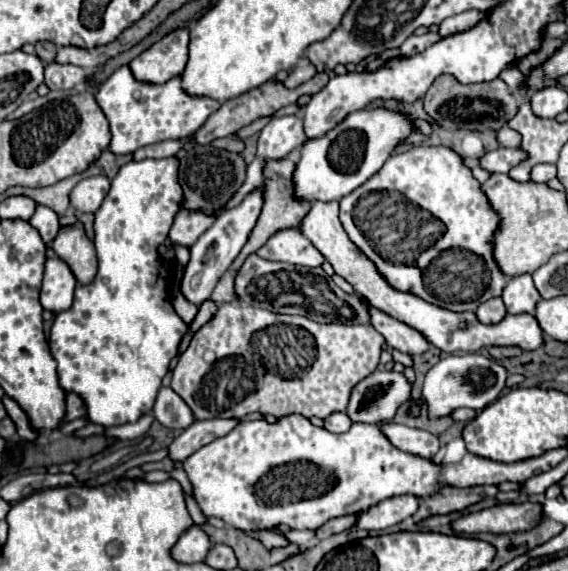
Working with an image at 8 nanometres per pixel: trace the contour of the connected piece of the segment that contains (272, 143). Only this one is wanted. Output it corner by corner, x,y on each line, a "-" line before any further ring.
299,116
273,118
259,134
257,154
265,154
265,158
285,158
303,142
305,142
303,118

